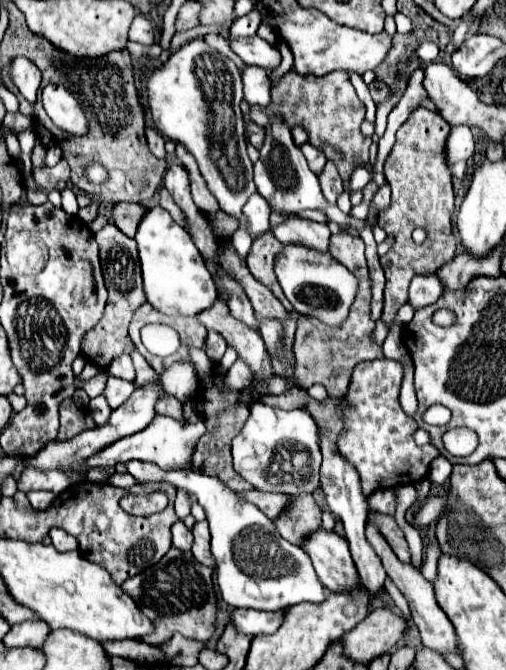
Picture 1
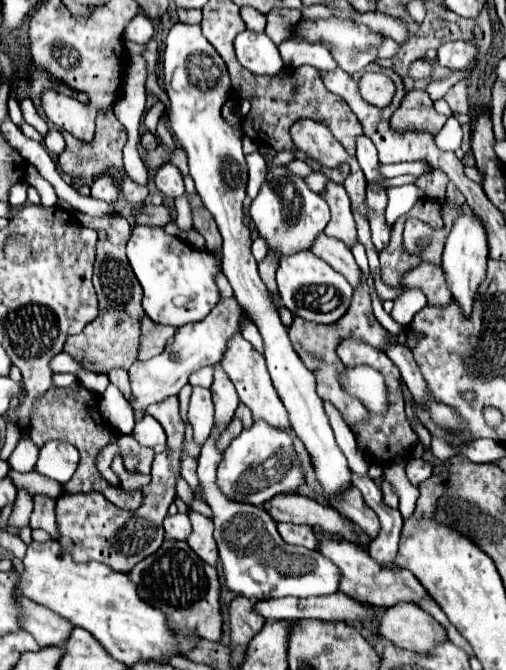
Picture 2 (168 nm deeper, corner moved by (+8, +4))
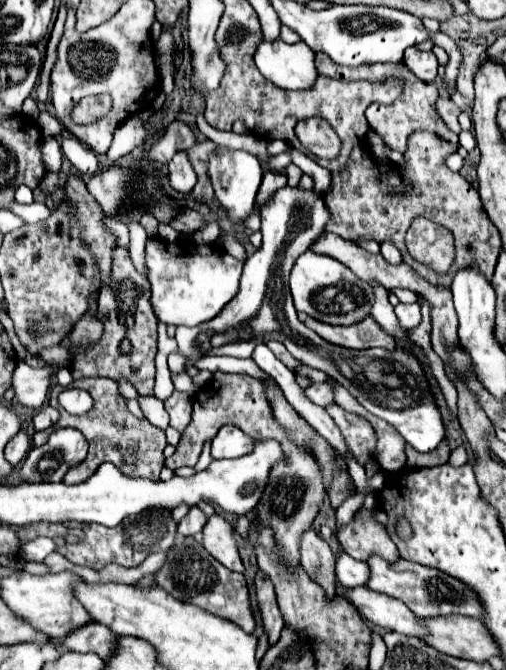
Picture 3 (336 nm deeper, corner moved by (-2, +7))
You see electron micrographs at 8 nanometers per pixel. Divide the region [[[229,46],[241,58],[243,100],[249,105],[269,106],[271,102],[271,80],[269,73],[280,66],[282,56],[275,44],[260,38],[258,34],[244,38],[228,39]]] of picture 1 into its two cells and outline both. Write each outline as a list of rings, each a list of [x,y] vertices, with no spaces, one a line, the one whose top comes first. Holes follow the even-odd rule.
[[[258,34],[244,38],[229,37],[227,40],[243,65],[260,67],[267,73],[272,73],[280,66],[282,56],[277,45],[263,40]]]
[[[242,65],[243,100],[249,105],[269,106],[271,102],[271,80],[269,73],[260,67]]]

